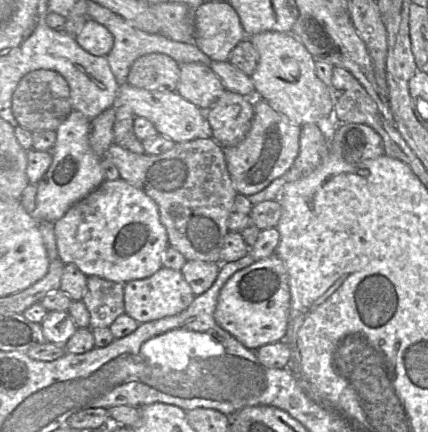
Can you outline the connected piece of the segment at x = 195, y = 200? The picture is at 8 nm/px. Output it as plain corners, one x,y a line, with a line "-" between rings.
209,136
204,138
197,138
197,139
186,141
186,142
175,143
172,149
158,155
149,155
145,153
136,154
118,145
117,143
112,143
110,147
108,148
106,155
104,157
108,157
111,159
111,161
114,163
114,165
118,169
121,179
124,179
132,186
143,191
146,195
148,195
151,199
153,199
154,202
157,204
160,221
167,231
169,246
179,251
186,258
187,261
199,260
199,261
206,261
206,262
219,262
220,251
223,246
223,241
224,241
225,235
229,232
228,230
229,213
233,206
234,199
236,195
238,194
238,192
236,191
234,187
234,184
232,183
230,174
228,172
227,163
226,163
223,150
224,148
217,141
215,141
211,136

